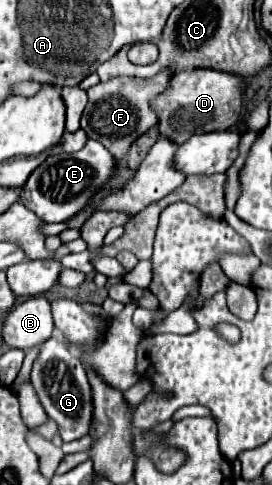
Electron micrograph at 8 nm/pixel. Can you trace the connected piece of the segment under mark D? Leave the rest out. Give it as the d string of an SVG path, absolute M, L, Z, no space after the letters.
M213 69L175 73L169 81L169 87L151 101L151 107L155 107L155 113L159 117L159 135L171 139L171 143L175 145L181 145L191 135L229 129L241 113L241 97L245 93L241 81L241 77Z

